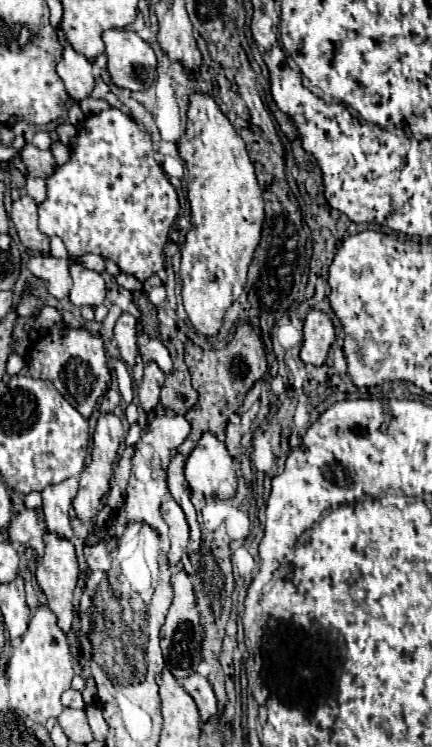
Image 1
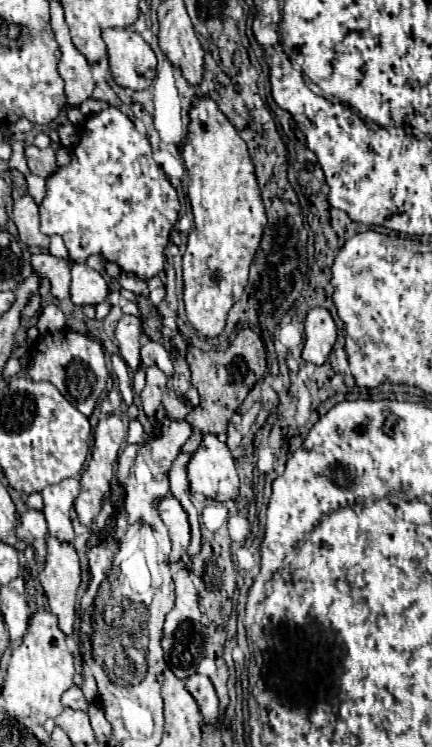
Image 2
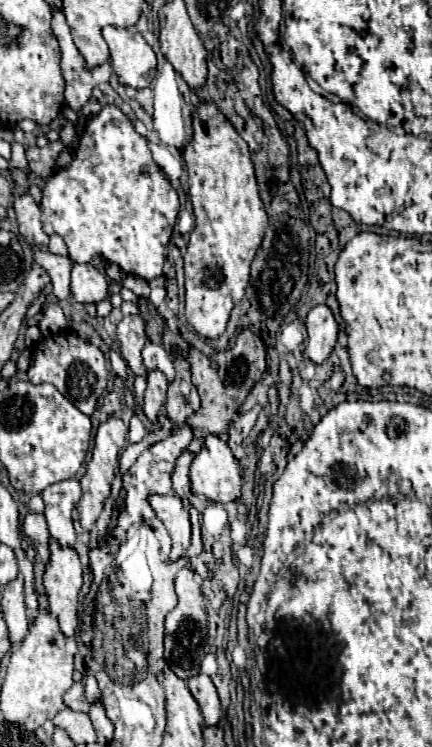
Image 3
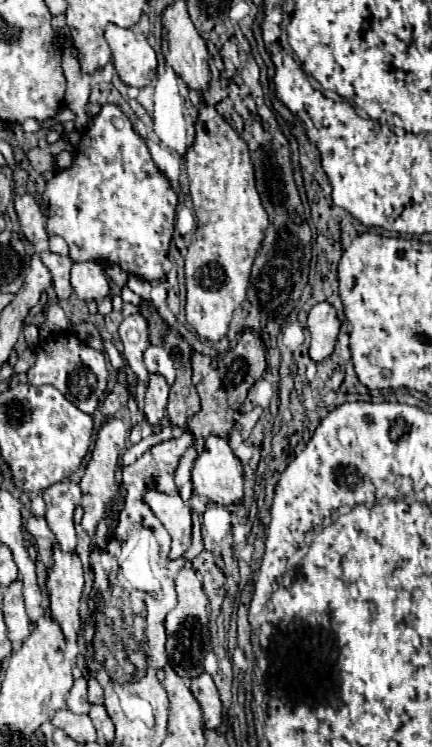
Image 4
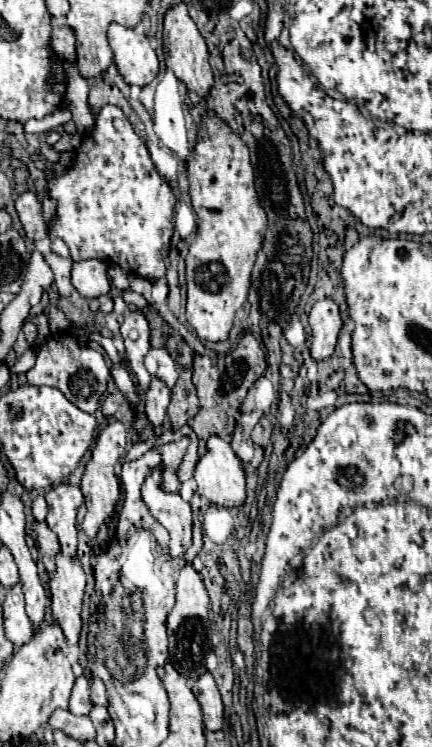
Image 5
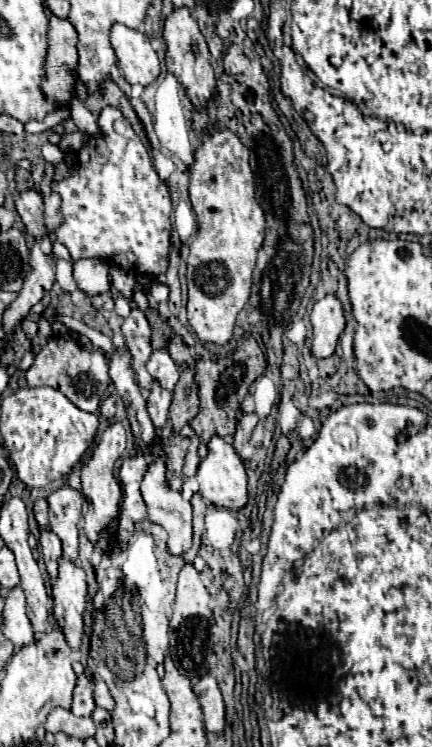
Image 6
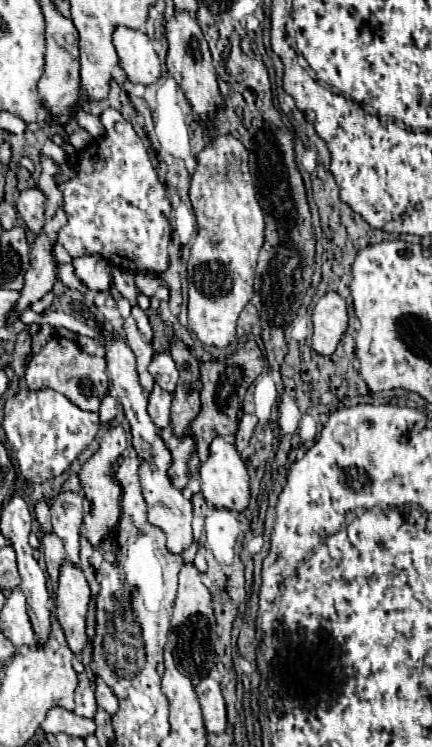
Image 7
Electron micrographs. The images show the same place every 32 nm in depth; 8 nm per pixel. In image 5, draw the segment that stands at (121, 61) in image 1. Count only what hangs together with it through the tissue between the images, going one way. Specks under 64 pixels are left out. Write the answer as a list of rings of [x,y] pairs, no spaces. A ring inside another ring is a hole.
[[[110,24],[108,42],[118,72],[128,84],[146,86],[158,76],[158,58],[144,34],[120,24]]]

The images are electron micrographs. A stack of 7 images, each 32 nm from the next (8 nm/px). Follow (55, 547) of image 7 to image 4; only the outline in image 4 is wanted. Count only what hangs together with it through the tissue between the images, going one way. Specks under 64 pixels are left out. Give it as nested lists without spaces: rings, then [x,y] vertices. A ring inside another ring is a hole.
[[[32,516],[32,518],[26,522],[26,528],[28,528],[28,532],[30,532],[32,538],[34,538],[34,546],[36,546],[38,554],[40,554],[42,562],[48,564],[48,570],[50,570],[50,568],[52,568],[52,562],[54,562],[52,552],[54,552],[54,548],[56,548],[56,536],[52,534],[52,530],[48,528],[48,524],[46,524],[44,518]]]

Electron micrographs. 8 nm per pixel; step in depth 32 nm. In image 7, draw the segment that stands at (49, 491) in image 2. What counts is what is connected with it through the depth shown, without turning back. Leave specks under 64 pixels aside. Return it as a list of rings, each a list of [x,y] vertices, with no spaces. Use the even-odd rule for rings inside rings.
[[[60,492],[54,496],[50,506],[52,528],[64,540],[68,560],[74,566],[80,566],[80,524],[82,524],[82,496],[74,492]]]

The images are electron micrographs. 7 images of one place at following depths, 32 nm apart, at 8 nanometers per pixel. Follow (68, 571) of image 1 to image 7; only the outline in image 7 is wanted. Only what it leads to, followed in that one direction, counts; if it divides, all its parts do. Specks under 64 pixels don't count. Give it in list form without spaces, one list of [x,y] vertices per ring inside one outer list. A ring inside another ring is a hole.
[[[66,562],[60,568],[60,582],[56,586],[56,618],[66,634],[72,652],[82,652],[86,644],[86,612],[90,604],[90,586],[84,572]]]

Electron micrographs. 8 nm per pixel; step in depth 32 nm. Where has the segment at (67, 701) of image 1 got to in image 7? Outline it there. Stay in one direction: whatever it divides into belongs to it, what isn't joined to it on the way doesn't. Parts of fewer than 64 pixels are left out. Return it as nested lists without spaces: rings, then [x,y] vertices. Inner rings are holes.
[[[86,672],[78,674],[78,688],[76,688],[76,708],[74,712],[82,718],[94,718],[98,712],[98,704],[94,698],[94,688],[90,686],[90,680],[86,676]]]

